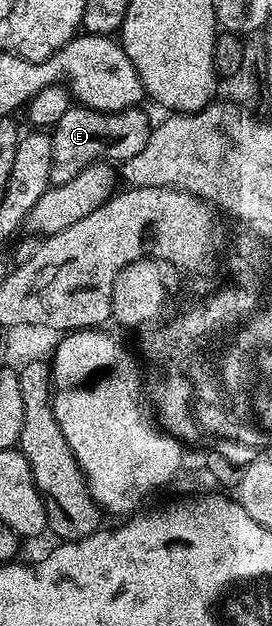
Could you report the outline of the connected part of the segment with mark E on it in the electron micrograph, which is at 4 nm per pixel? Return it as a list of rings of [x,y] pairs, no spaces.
[[[72,105],[57,121],[51,135],[53,145],[53,165],[51,166],[52,184],[71,181],[91,163],[100,161],[122,161],[141,153],[145,141],[149,141],[153,123],[147,120],[142,106],[130,107],[124,111],[94,111],[82,105]]]

